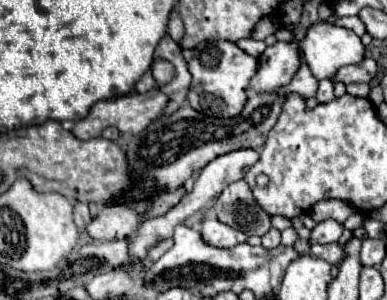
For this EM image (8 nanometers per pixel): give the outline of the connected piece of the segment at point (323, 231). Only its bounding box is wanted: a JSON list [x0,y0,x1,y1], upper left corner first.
[310,220,342,246]

